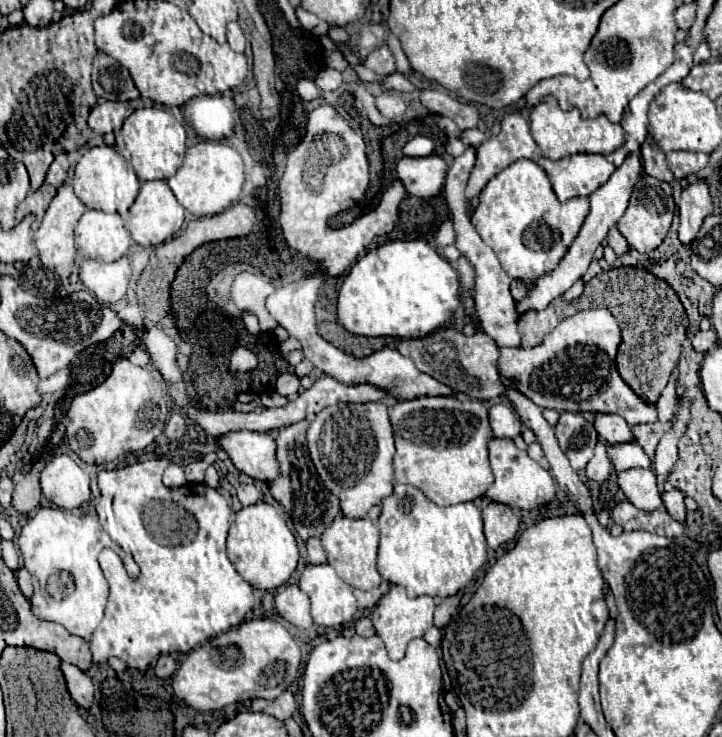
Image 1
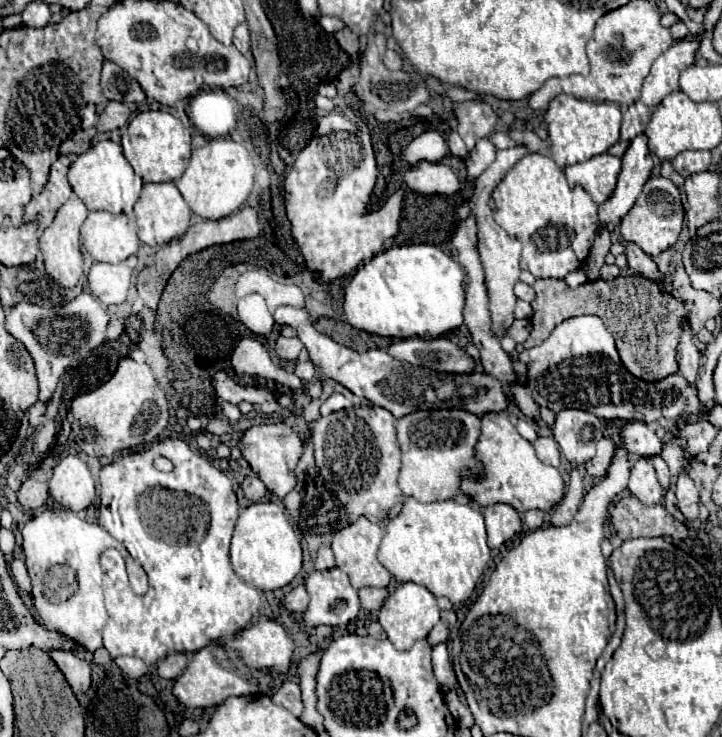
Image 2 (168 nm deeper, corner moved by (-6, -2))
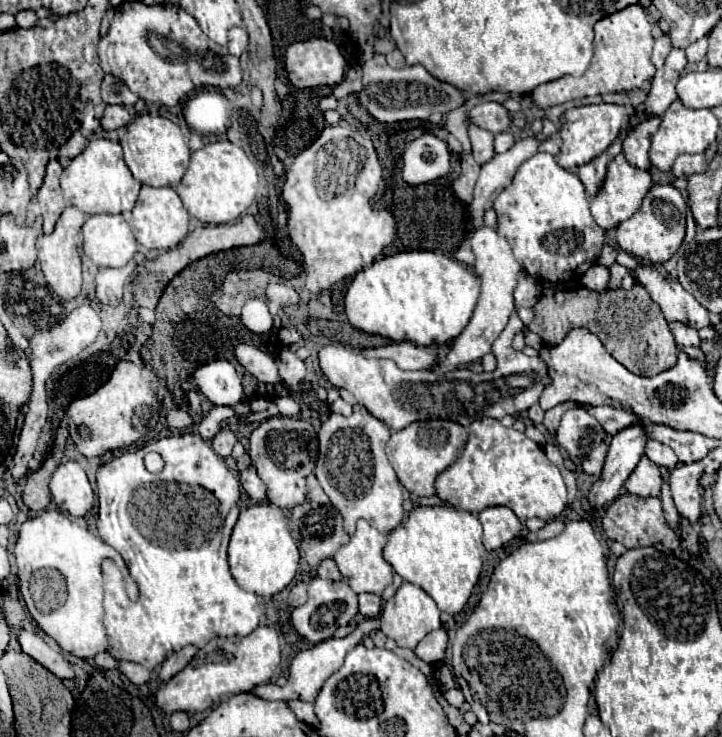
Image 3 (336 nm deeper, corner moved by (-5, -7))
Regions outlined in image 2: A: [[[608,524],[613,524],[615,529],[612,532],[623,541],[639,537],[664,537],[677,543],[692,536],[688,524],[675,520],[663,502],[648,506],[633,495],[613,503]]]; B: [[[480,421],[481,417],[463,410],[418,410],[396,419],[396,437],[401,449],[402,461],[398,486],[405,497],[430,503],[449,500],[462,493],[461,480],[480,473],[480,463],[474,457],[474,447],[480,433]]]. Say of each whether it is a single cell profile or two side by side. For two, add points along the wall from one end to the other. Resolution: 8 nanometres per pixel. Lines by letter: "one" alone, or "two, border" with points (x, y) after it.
A: one
B: one

